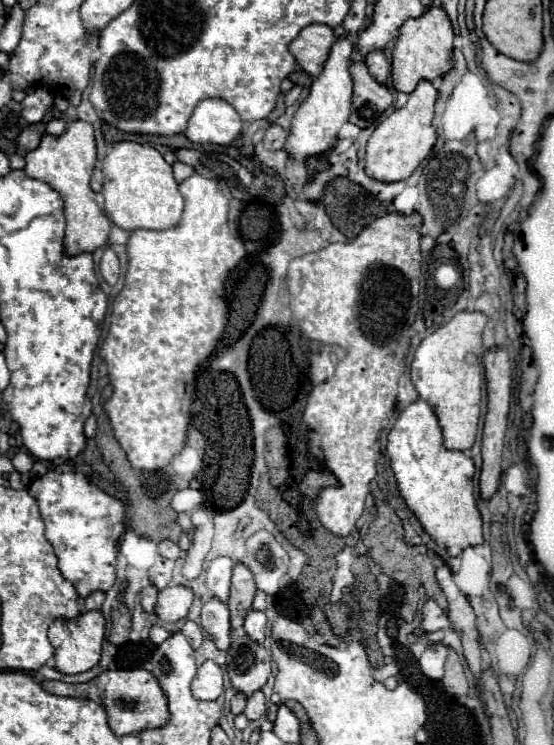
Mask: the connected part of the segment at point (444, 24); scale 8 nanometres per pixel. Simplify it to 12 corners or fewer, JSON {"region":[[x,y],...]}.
{"region":[[443,7],[407,19],[393,49],[393,87],[453,67],[455,31]]}

